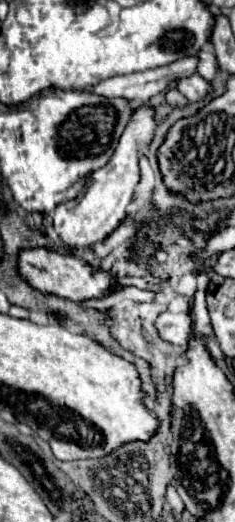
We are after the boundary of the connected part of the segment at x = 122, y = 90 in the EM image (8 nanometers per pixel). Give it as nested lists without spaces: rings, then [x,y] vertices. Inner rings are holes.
[[[183,57],[177,59],[175,63],[147,69],[147,71],[137,71],[129,75],[119,75],[111,77],[99,85],[93,87],[95,93],[105,95],[105,97],[125,97],[131,101],[149,101],[153,95],[167,91],[175,83],[175,79],[195,75],[197,73],[197,63],[199,57]]]

